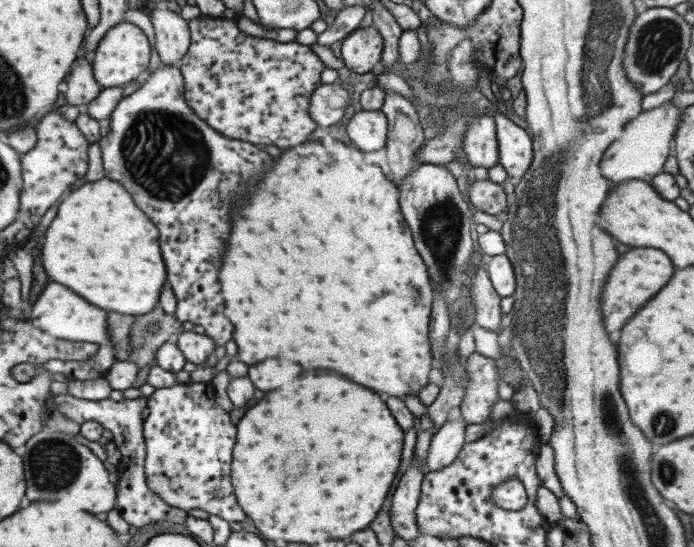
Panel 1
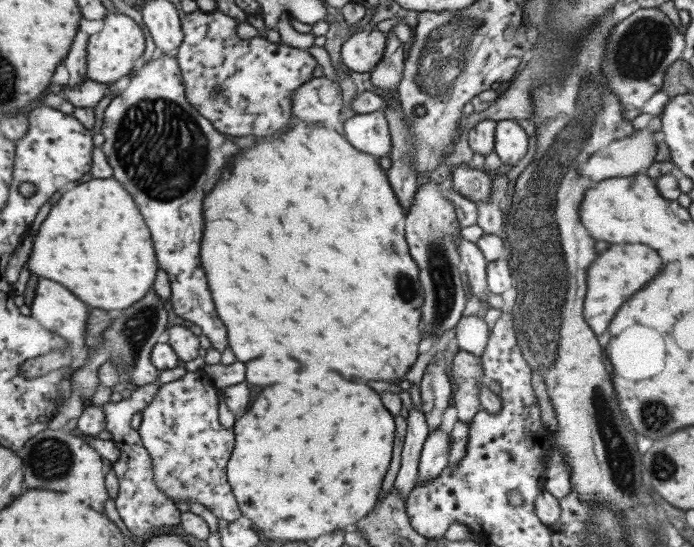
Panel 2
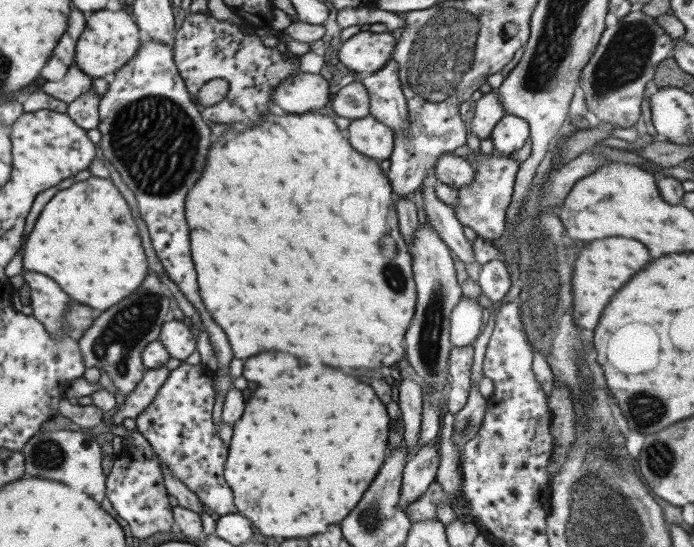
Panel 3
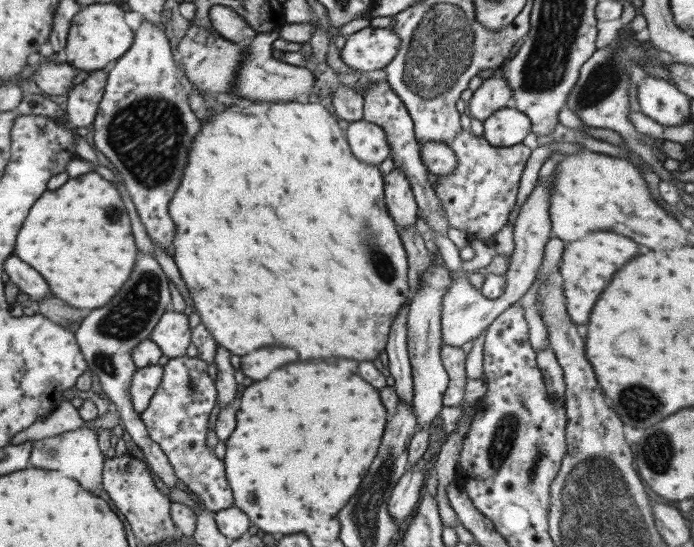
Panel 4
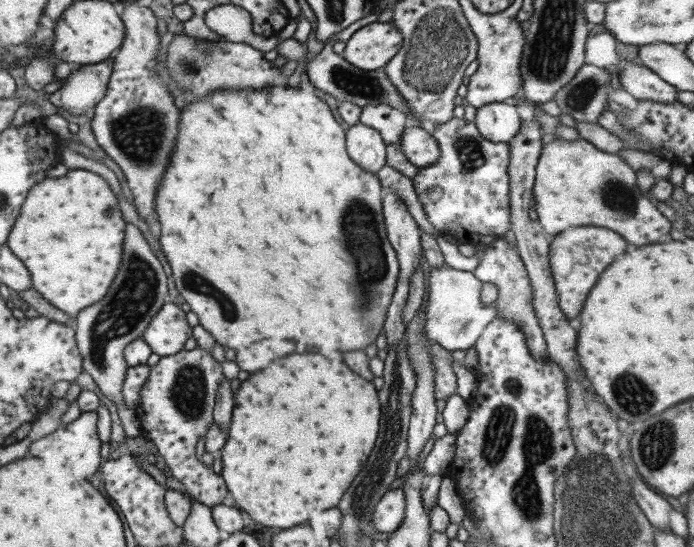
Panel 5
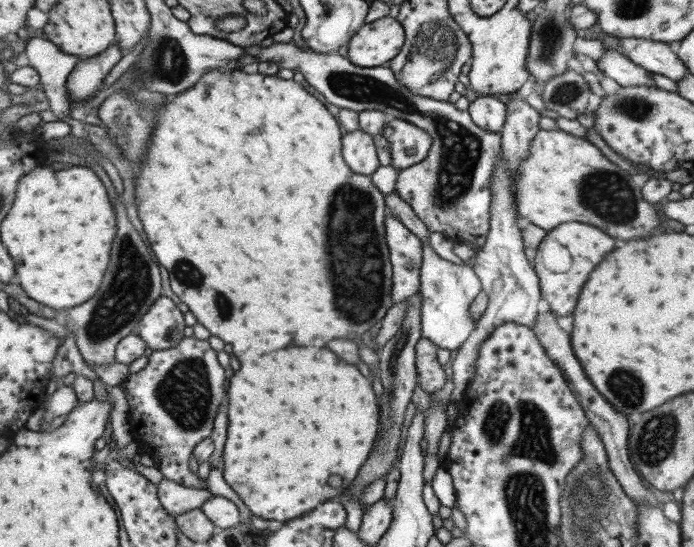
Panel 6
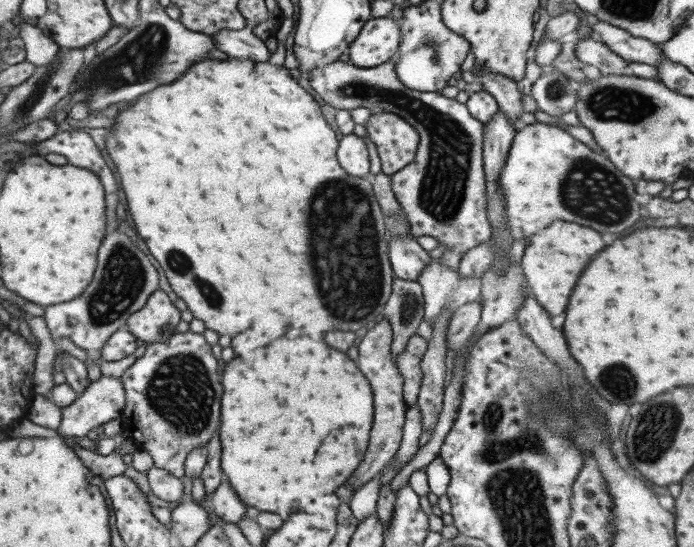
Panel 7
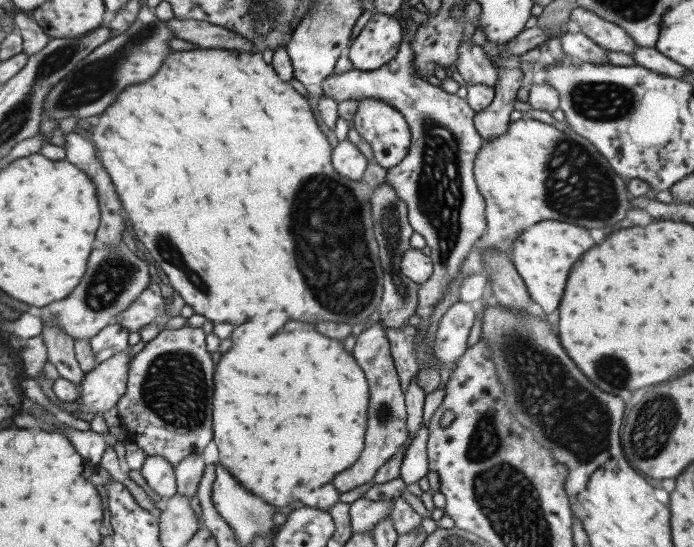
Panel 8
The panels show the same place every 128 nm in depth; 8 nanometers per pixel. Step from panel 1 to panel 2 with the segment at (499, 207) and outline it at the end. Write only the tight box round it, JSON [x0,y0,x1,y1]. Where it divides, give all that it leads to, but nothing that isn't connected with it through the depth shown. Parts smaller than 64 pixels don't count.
[447,165,492,202]

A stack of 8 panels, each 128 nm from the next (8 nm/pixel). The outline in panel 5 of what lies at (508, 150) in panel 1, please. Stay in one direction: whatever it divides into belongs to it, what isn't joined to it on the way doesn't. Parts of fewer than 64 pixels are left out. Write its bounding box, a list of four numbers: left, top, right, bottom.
[474,102,522,143]

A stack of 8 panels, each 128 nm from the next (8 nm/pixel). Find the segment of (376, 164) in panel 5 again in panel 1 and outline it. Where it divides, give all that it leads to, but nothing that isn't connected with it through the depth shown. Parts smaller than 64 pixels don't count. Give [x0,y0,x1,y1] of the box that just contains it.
[345,108,386,153]

